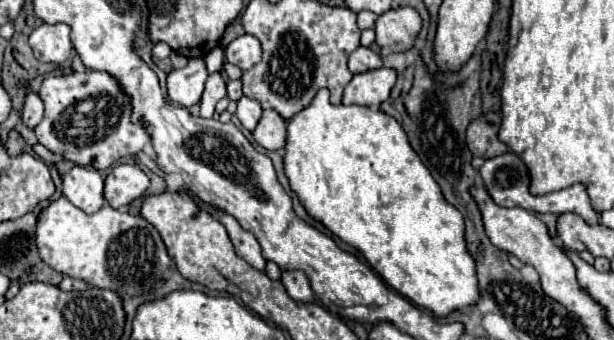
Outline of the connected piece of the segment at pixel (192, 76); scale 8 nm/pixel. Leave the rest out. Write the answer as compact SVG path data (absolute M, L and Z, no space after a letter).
M189 58L189 64L167 74L167 94L171 102L189 108L201 100L207 80L207 68L203 58Z

